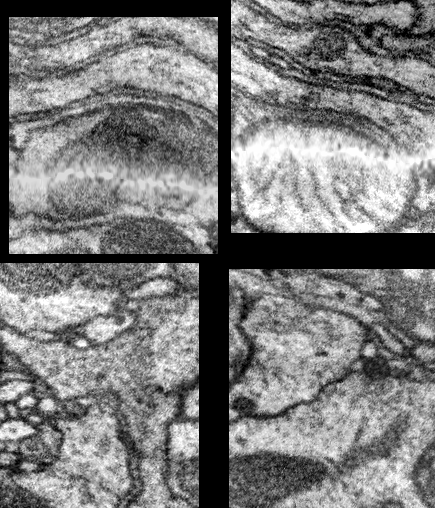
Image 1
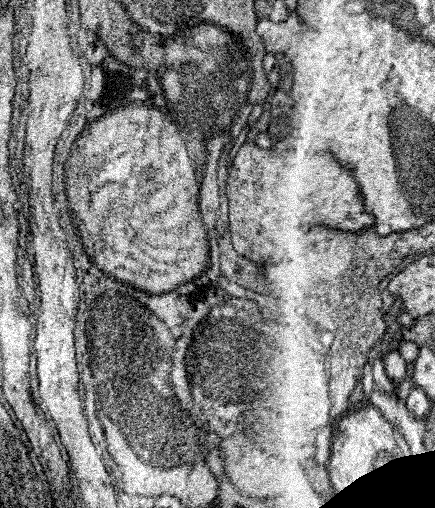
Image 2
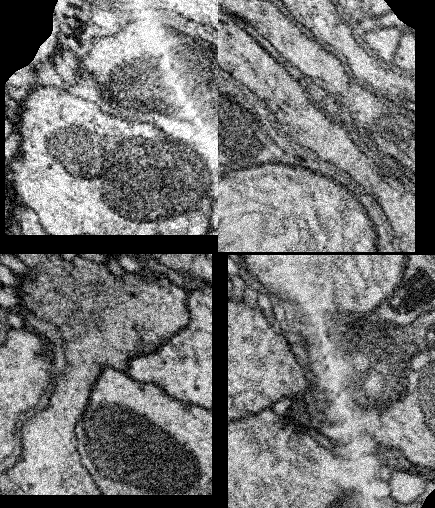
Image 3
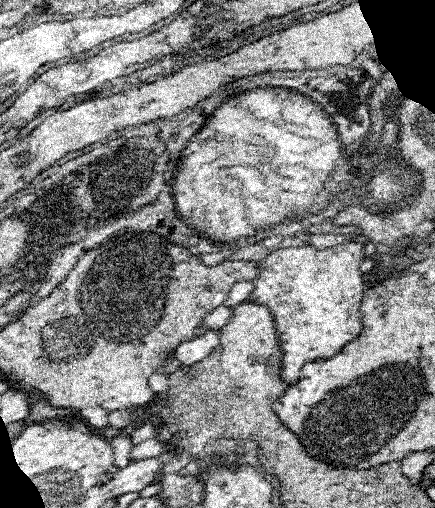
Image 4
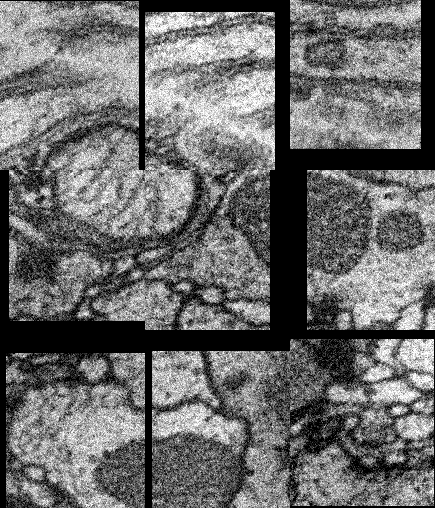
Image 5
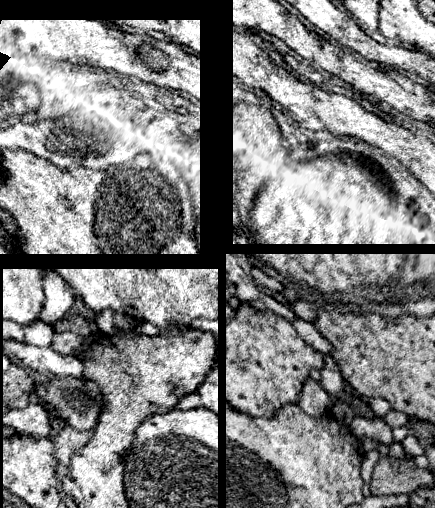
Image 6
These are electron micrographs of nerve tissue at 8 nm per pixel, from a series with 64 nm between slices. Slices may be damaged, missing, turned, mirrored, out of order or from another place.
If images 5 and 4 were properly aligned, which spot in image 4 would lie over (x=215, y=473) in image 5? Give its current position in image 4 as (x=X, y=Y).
(x=329, y=431)

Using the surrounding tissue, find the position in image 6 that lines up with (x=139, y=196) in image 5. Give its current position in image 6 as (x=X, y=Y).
(x=325, y=237)

